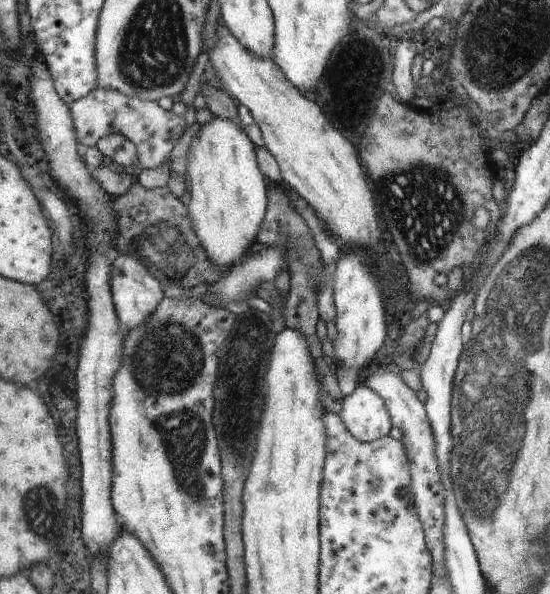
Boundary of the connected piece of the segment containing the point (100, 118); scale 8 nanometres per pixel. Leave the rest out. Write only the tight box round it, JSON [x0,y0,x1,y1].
[71,87,186,169]

